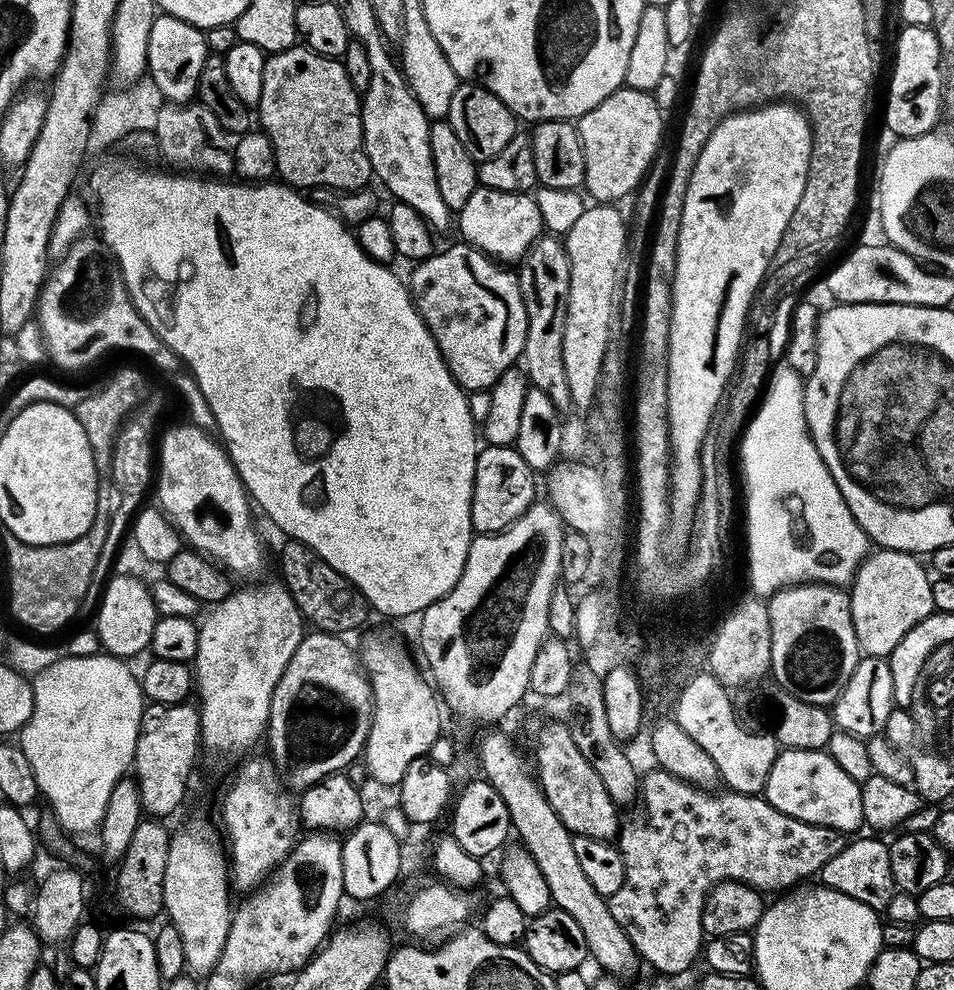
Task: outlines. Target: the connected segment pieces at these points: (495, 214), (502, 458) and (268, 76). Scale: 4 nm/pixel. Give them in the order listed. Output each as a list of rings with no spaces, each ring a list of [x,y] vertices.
[[[478,186],[466,206],[458,210],[459,239],[463,243],[486,253],[497,262],[513,260],[519,262],[530,250],[530,246],[545,231],[542,214],[536,205],[535,195],[526,192],[507,192]]]
[[[488,444],[476,453],[474,490],[466,504],[466,516],[473,533],[491,534],[506,530],[526,514],[526,510],[537,499],[536,480],[531,466],[522,458],[515,446],[494,446]]]
[[[307,46],[287,48],[268,56],[266,74],[262,74],[258,124],[274,146],[276,171],[283,183],[297,190],[335,188],[342,192],[353,192],[355,188],[369,187],[373,174],[370,158],[366,158],[364,149],[361,99],[361,93],[350,82],[339,59],[320,56]]]

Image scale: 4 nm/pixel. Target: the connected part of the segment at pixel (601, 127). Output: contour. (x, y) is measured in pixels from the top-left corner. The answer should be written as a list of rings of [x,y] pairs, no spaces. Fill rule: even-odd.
[[[622,87],[614,90],[594,110],[590,110],[585,116],[580,117],[578,127],[580,141],[586,158],[586,174],[584,175],[584,188],[587,195],[596,202],[620,202],[623,196],[631,197],[639,189],[643,179],[648,175],[653,160],[656,159],[660,148],[660,135],[664,132],[665,113],[656,105],[652,92],[634,90],[630,87]]]

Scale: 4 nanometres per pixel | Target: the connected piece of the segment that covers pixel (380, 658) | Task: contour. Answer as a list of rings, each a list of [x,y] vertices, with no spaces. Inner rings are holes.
[[[372,632],[358,648],[358,659],[362,671],[368,677],[372,687],[372,725],[368,731],[368,740],[364,744],[362,764],[368,767],[367,775],[378,782],[399,786],[406,774],[406,766],[420,756],[427,756],[436,739],[442,735],[440,712],[442,704],[434,691],[433,685],[426,679],[425,673],[416,669],[412,656],[392,636],[384,632]]]

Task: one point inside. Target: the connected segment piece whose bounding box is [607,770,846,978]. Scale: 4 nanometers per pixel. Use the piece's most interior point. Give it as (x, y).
(691, 839)

